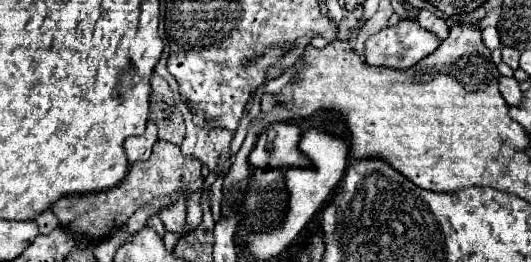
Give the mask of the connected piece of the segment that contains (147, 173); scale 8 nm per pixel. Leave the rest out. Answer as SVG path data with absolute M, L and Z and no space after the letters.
M157 141L151 157L147 161L133 163L129 167L127 177L117 187L109 191L101 191L101 193L89 193L89 195L67 195L67 197L61 197L57 203L53 203L49 209L59 219L59 225L63 231L85 237L89 241L105 241L111 237L111 233L117 233L119 229L123 229L129 217L137 209L145 207L155 197L177 193L177 199L171 205L159 209L155 215L163 221L165 231L185 235L187 233L187 201L193 193L199 193L203 189L203 181L205 181L201 175L201 167L203 163L199 159L183 155L177 145L167 143L167 141Z

